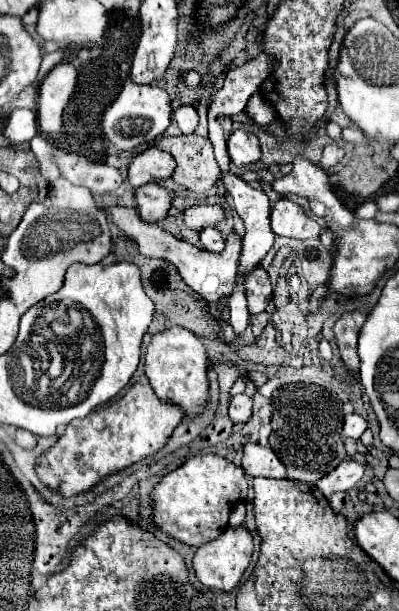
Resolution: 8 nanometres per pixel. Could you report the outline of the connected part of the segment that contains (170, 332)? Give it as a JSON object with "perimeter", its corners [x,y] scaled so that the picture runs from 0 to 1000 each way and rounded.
{"perimeter":[[[426,535],[386,548],[361,584],[361,610],[386,637],[386,643],[421,660],[446,660],[461,666],[466,679],[501,676],[521,656],[521,584],[506,558],[461,535]]]}

